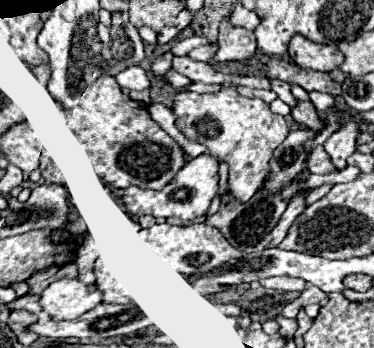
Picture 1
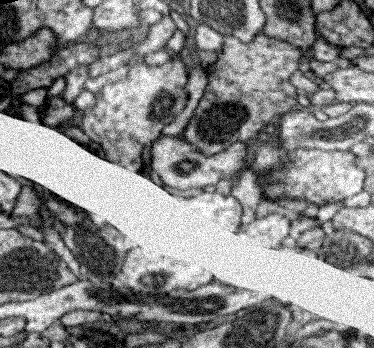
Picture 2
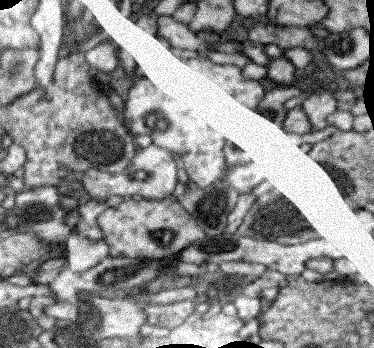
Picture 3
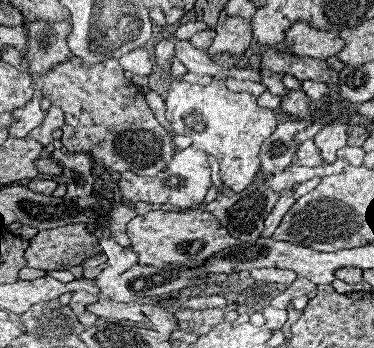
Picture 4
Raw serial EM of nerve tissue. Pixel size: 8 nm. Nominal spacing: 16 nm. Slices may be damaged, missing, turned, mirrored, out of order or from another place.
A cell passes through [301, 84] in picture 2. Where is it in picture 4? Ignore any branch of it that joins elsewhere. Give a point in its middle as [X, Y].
[55, 115]

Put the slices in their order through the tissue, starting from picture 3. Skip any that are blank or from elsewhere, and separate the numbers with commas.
3, 4, 1, 2

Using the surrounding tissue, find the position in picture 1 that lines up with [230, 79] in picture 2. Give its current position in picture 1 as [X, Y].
[124, 120]

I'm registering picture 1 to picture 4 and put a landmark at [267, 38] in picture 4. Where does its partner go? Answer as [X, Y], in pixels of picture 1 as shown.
[270, 50]

